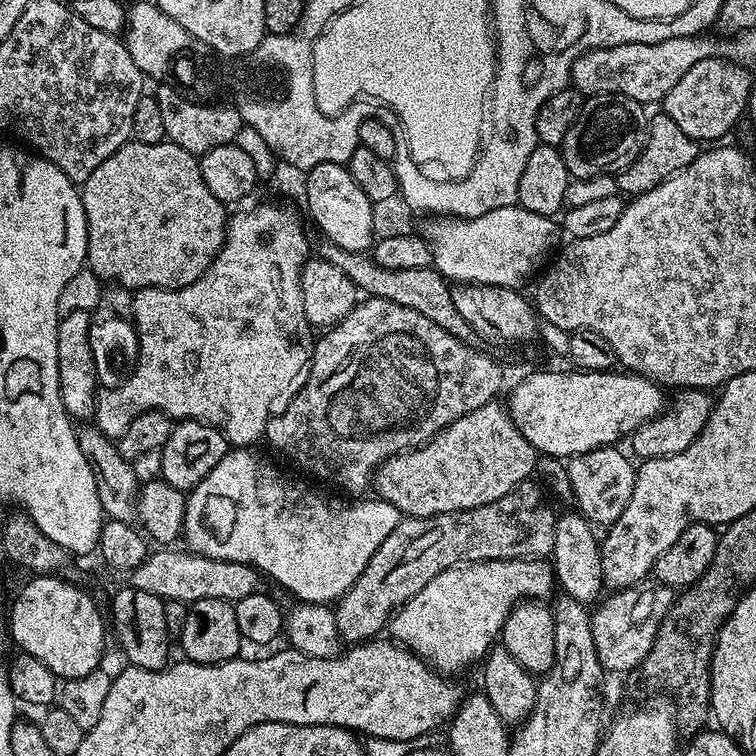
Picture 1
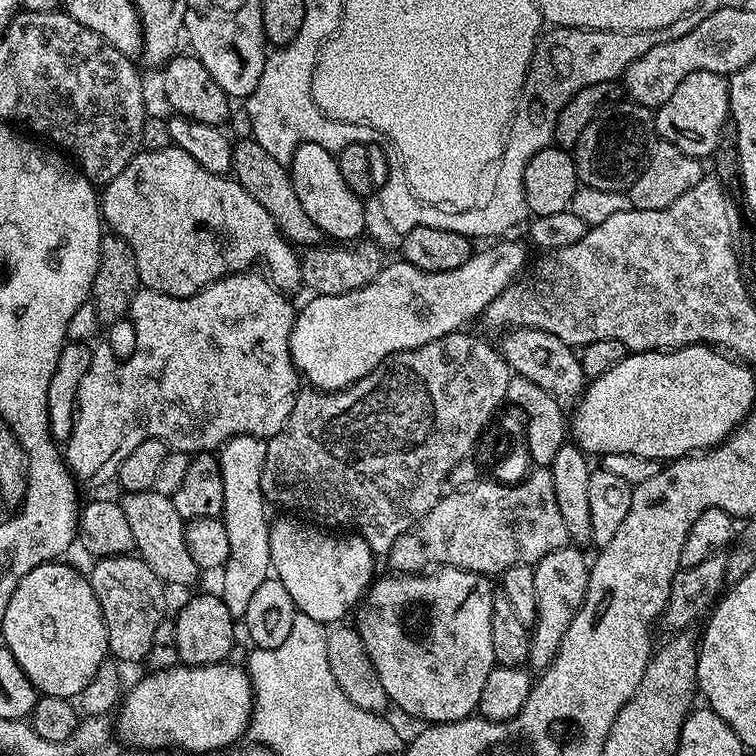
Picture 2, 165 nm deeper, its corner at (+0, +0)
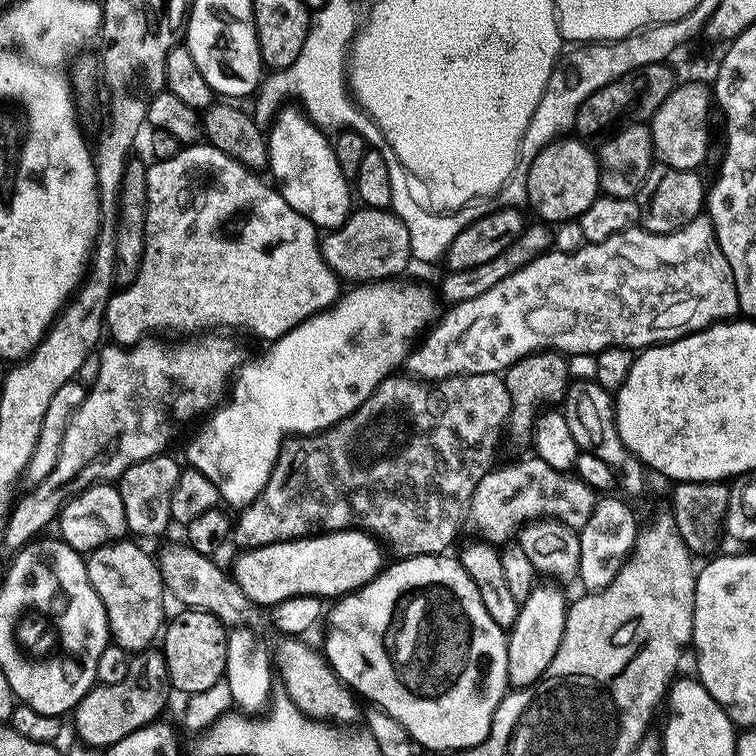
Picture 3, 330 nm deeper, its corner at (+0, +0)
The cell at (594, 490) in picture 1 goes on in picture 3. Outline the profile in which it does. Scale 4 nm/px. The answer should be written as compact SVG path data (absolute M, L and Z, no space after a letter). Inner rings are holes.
M604 494L597 499L594 506L594 514L586 521L586 526L582 526L580 533L580 553L578 554L578 570L576 576L580 580L581 589L589 593L600 592L614 578L618 578L618 570L628 560L628 555L632 552L632 547L636 544L636 514L631 506L627 504L627 499L619 500L616 494Z

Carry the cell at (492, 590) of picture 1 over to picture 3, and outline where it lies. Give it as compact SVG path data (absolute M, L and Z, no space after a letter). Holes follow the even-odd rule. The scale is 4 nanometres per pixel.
M441 554L438 556L405 556L395 561L397 564L389 563L383 572L380 572L366 586L362 586L357 592L350 592L346 596L339 597L332 609L327 609L326 624L328 629L324 632L324 648L322 655L328 665L336 672L337 678L352 689L357 697L365 696L369 705L380 708L395 722L400 723L408 732L410 738L419 745L421 749L429 752L452 752L458 754L467 748L478 746L490 734L490 722L494 718L494 710L502 702L502 698L508 695L510 685L508 682L508 671L506 670L506 658L508 657L508 638L505 629L490 618L486 606L482 606L482 598L478 595L478 586L462 570L459 559L452 554Z

